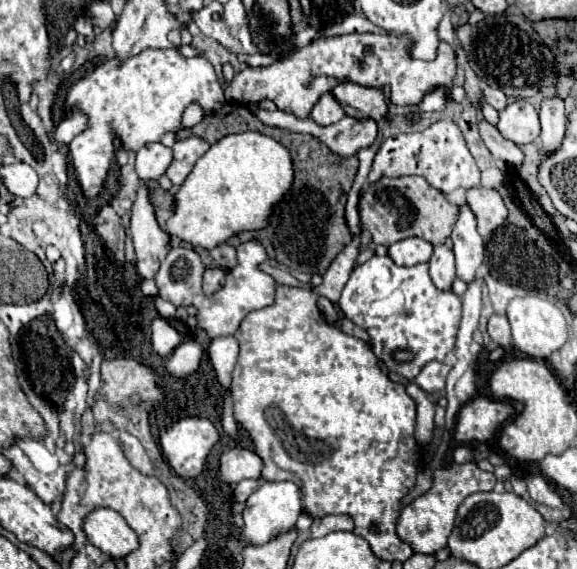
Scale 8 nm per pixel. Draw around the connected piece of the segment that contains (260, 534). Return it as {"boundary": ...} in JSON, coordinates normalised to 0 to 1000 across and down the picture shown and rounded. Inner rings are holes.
{"boundary":[[[449,844],[449,847],[452,847],[449,858],[428,875],[428,893],[421,900],[421,914],[425,914],[421,938],[442,960],[463,956],[473,942],[511,928],[518,903],[525,903],[522,865],[518,865],[518,854],[511,847],[504,847],[504,844],[490,844],[490,847]]]}

